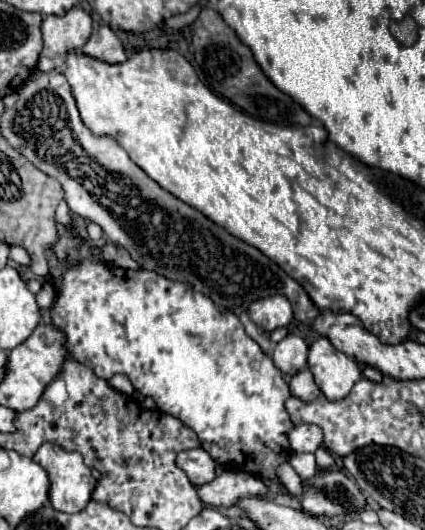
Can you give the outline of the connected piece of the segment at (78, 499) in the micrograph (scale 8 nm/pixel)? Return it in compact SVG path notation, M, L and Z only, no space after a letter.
M43 443L39 451L33 455L33 461L39 463L47 473L49 473L49 501L57 511L65 513L77 513L83 507L87 507L91 493L95 489L95 479L91 475L91 469L83 463L83 457L77 451L65 451L57 443Z

